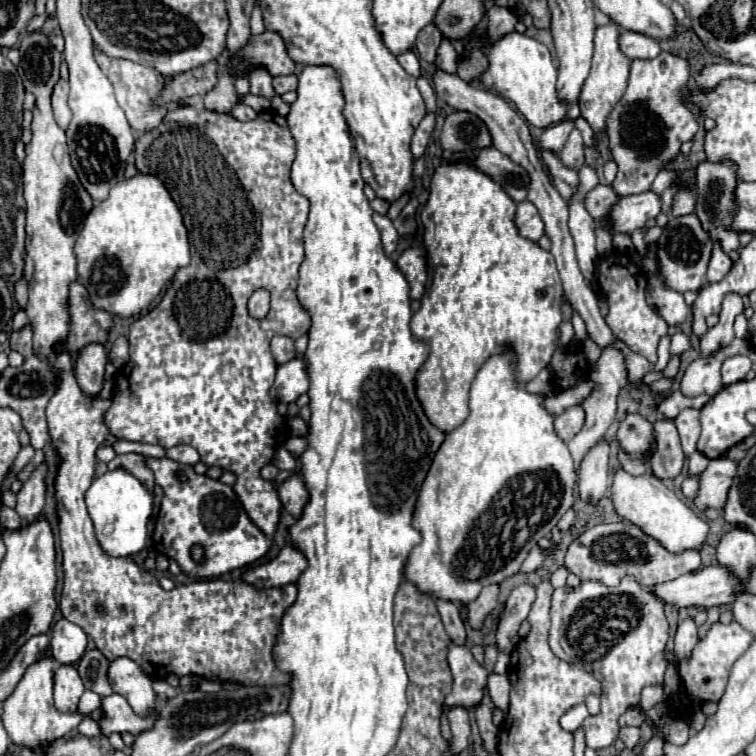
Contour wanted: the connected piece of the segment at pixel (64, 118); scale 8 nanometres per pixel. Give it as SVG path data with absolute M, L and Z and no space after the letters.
M58 80L58 84L54 86L54 94L52 94L52 108L54 108L54 118L58 122L60 128L68 128L70 120L72 120L72 112L68 108L68 82L66 80Z

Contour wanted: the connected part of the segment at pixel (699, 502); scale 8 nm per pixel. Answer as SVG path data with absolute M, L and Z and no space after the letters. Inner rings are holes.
M718 458L708 464L708 468L700 474L700 488L694 498L694 506L700 512L706 512L708 508L724 508L736 468L738 466L728 458Z

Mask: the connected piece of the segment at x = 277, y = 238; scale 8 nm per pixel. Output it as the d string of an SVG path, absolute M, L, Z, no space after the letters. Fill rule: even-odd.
M180 104L176 110L172 110L172 112L168 112L164 116L164 120L162 120L162 124L158 128L152 128L150 132L144 132L136 140L134 152L136 152L136 168L138 168L138 172L140 174L158 176L158 180L162 180L166 184L172 200L178 204L178 208L182 212L182 218L184 218L184 224L186 224L186 230L188 230L192 260L190 260L190 264L186 268L180 268L176 272L170 288L166 290L166 294L162 298L162 302L154 310L150 310L146 316L142 316L142 318L138 318L138 320L134 320L130 324L130 334L128 334L128 340L130 340L130 362L116 376L116 392L112 396L112 406L106 412L106 426L110 428L110 434L120 438L120 440L160 444L166 450L176 446L176 444L190 444L190 446L194 446L200 452L202 462L206 462L208 466L220 466L224 470L234 472L238 476L238 480L234 484L234 490L236 490L244 510L248 512L250 520L266 536L272 538L274 532L276 532L276 526L278 526L278 516L280 516L280 506L282 504L280 504L280 498L278 498L276 488L272 486L272 482L266 482L266 480L260 478L260 468L272 460L272 456L274 456L274 446L272 444L278 444L278 442L284 440L282 428L280 428L284 420L278 416L276 404L272 402L272 398L268 394L268 390L270 390L270 386L274 382L274 376L276 376L276 362L270 356L270 338L276 336L276 334L306 334L308 328L310 328L310 316L300 306L300 302L296 298L296 292L294 292L294 286L298 282L298 266L304 260L302 230L304 230L306 216L308 216L308 200L304 196L300 196L294 190L292 182L290 182L290 166L292 166L292 160L294 160L294 154L296 154L294 140L290 136L290 130L288 130L288 124L286 124L284 116L280 116L274 110L264 110L254 120L240 122L240 120L236 120L230 114L220 114L220 112L206 110L206 108L204 110L196 110L196 108L188 106L188 104ZM258 288L266 288L270 292L270 312L268 312L268 316L264 320L252 318L248 314L248 308L246 308L248 298Z

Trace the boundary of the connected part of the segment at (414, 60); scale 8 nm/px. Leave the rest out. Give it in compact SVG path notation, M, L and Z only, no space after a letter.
M410 50L410 52L406 52L406 54L400 54L400 56L398 56L398 62L400 62L400 66L402 66L408 74L412 74L414 78L420 76L420 64L418 64L418 56L414 54L414 50Z

